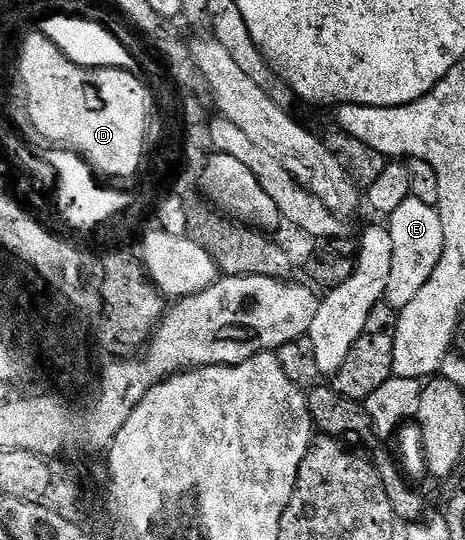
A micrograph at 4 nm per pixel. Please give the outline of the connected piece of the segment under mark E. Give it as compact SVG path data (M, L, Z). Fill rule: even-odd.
M407 198L397 212L389 216L389 229L393 236L393 268L389 272L389 288L386 305L402 308L425 288L429 276L441 260L441 252L445 248L445 232L441 232L441 216L436 207L421 204L421 200Z

